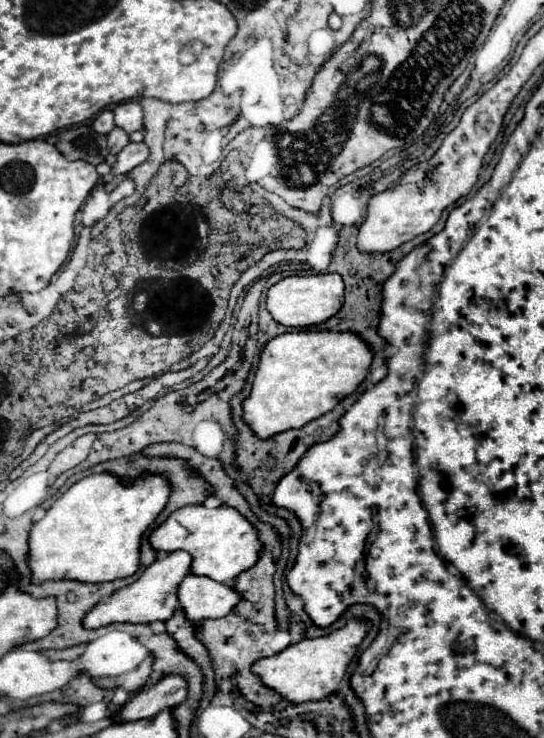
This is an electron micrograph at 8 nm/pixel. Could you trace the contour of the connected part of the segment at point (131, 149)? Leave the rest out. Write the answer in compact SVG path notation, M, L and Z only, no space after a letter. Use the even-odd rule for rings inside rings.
M128 143L118 155L112 165L114 175L126 175L136 165L140 165L148 157L148 147L144 143Z

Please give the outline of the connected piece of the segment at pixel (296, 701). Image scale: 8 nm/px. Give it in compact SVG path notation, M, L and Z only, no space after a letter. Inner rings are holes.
M348 621L346 627L334 631L332 635L318 639L304 639L296 645L286 647L278 655L264 657L252 665L252 673L268 685L268 689L280 693L292 705L300 705L304 701L318 701L328 697L340 685L348 663L352 661L356 647L362 643L366 631L370 629L368 621Z

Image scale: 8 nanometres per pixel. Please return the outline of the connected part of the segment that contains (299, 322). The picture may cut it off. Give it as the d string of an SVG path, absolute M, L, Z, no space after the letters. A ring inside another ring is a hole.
M338 273L326 275L292 275L270 287L266 307L276 323L284 327L312 327L328 321L338 313L344 301L344 283Z

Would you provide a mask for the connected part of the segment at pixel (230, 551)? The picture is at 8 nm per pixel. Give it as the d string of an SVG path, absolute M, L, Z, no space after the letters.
M188 505L174 511L162 525L158 525L150 537L150 545L158 553L188 551L192 555L194 575L204 575L220 583L232 583L242 571L250 569L262 549L254 527L232 507L214 507L206 509L204 505Z

